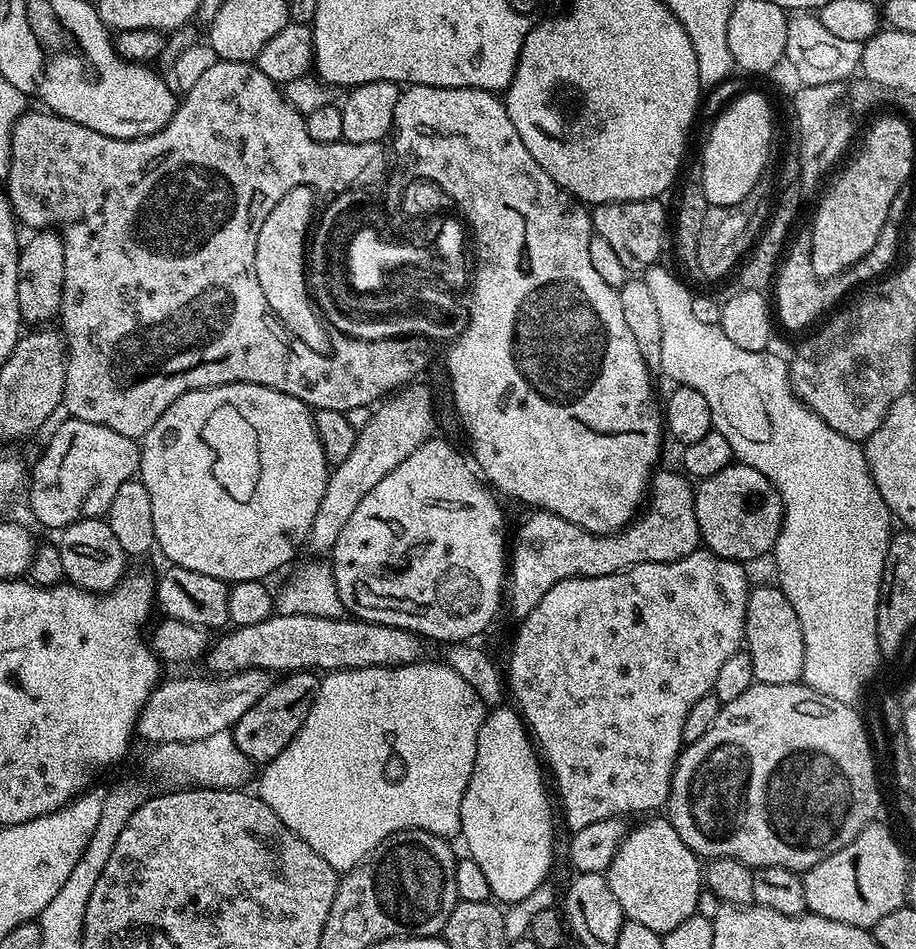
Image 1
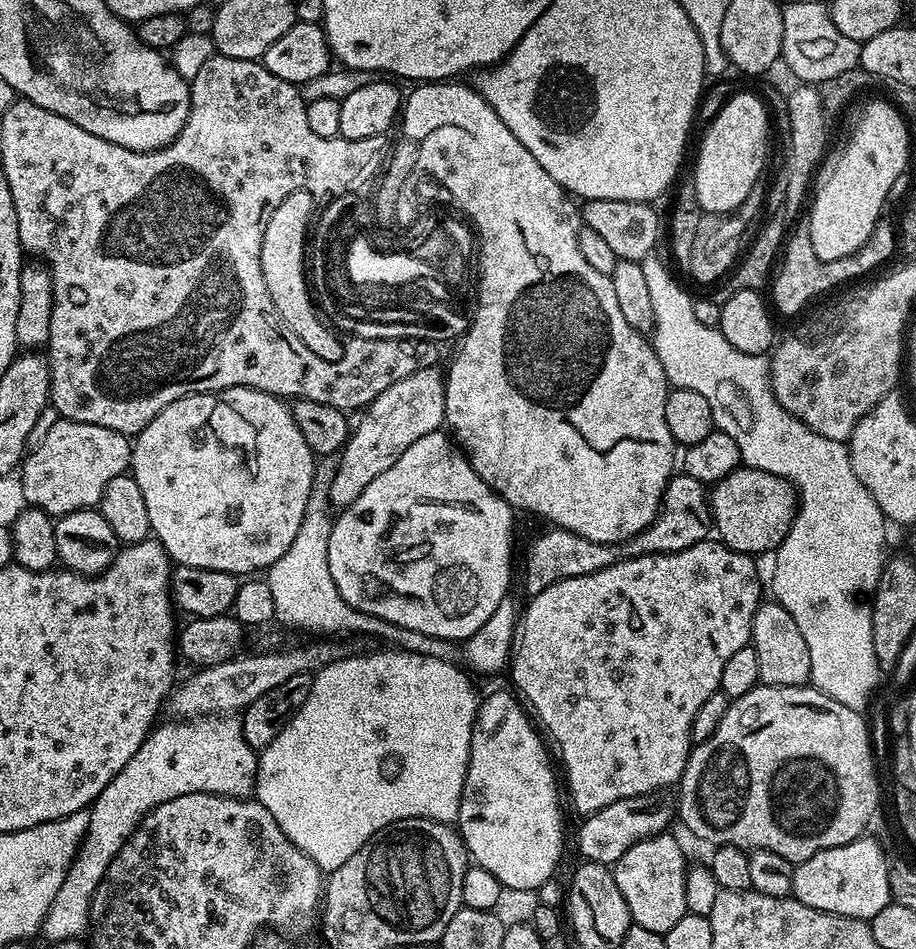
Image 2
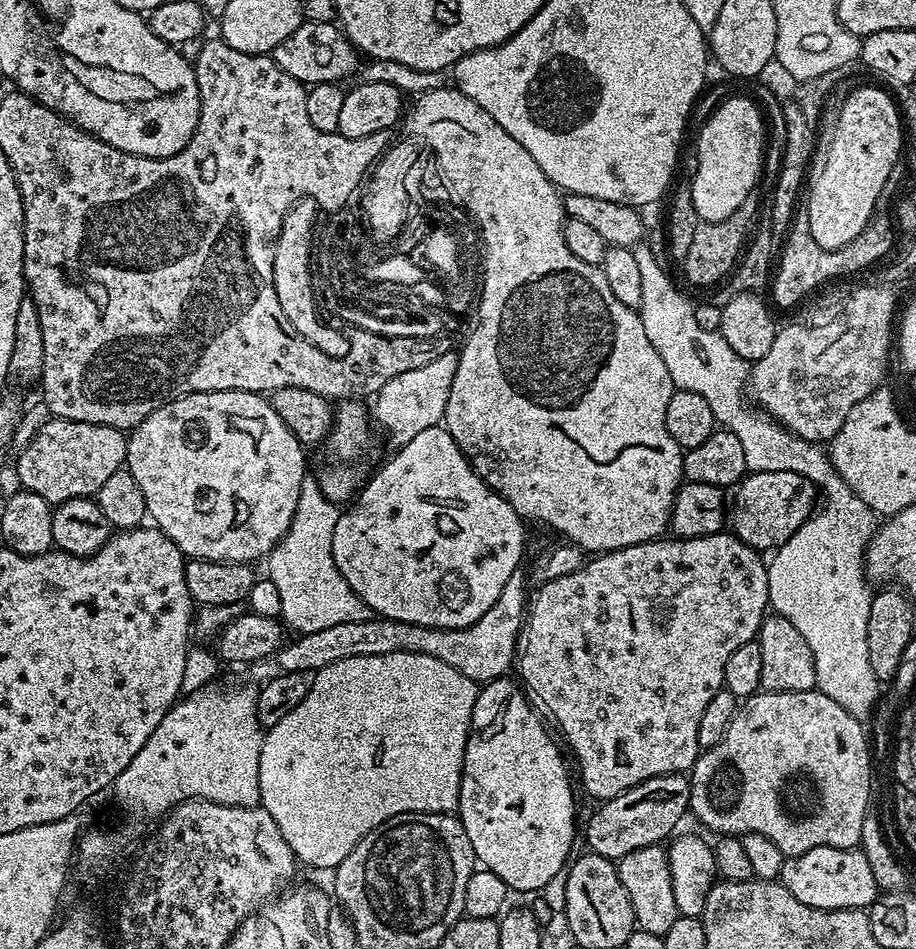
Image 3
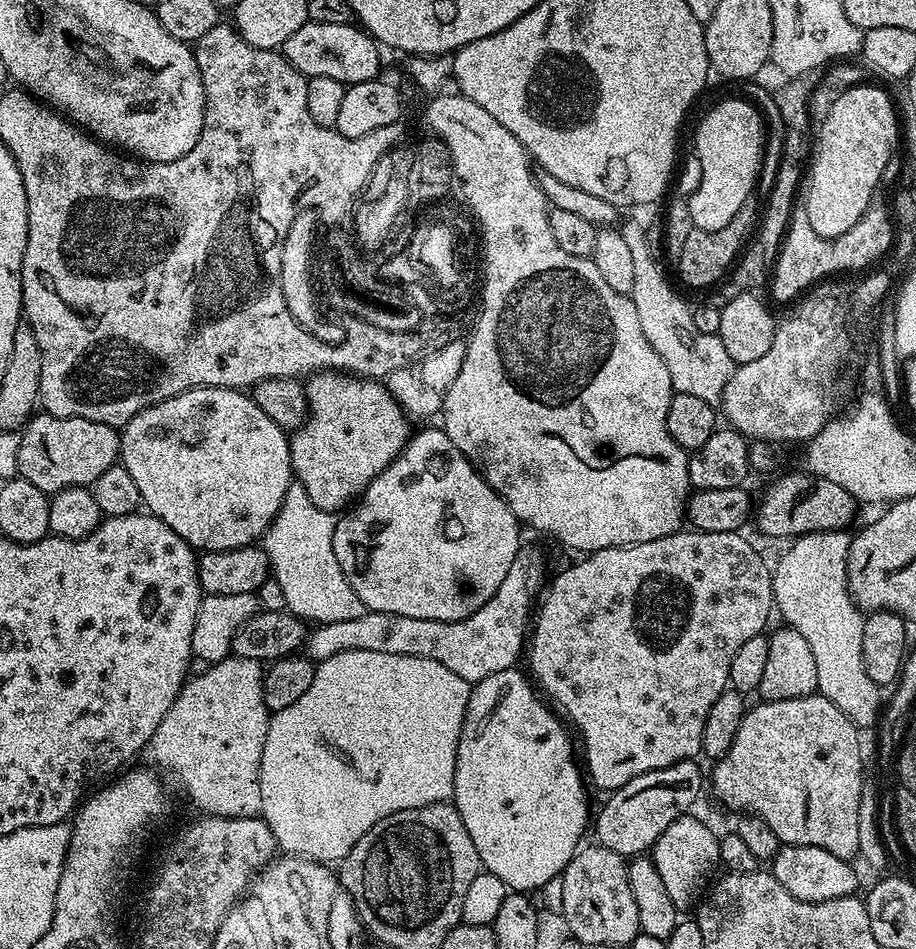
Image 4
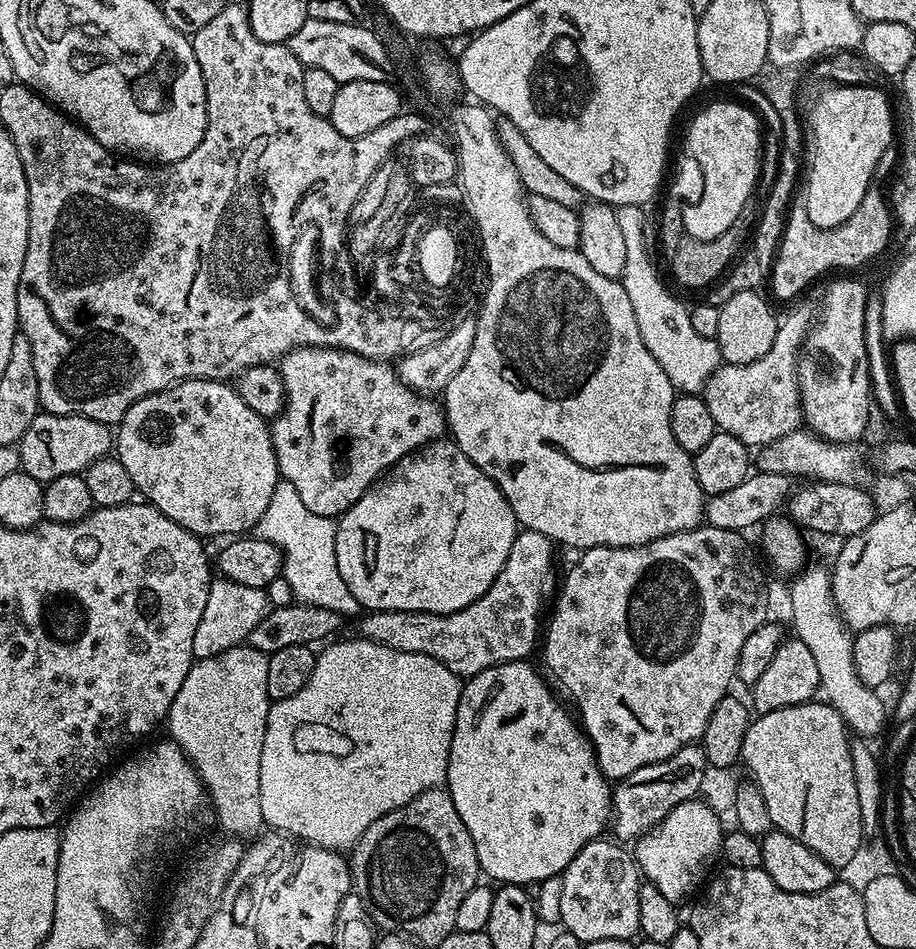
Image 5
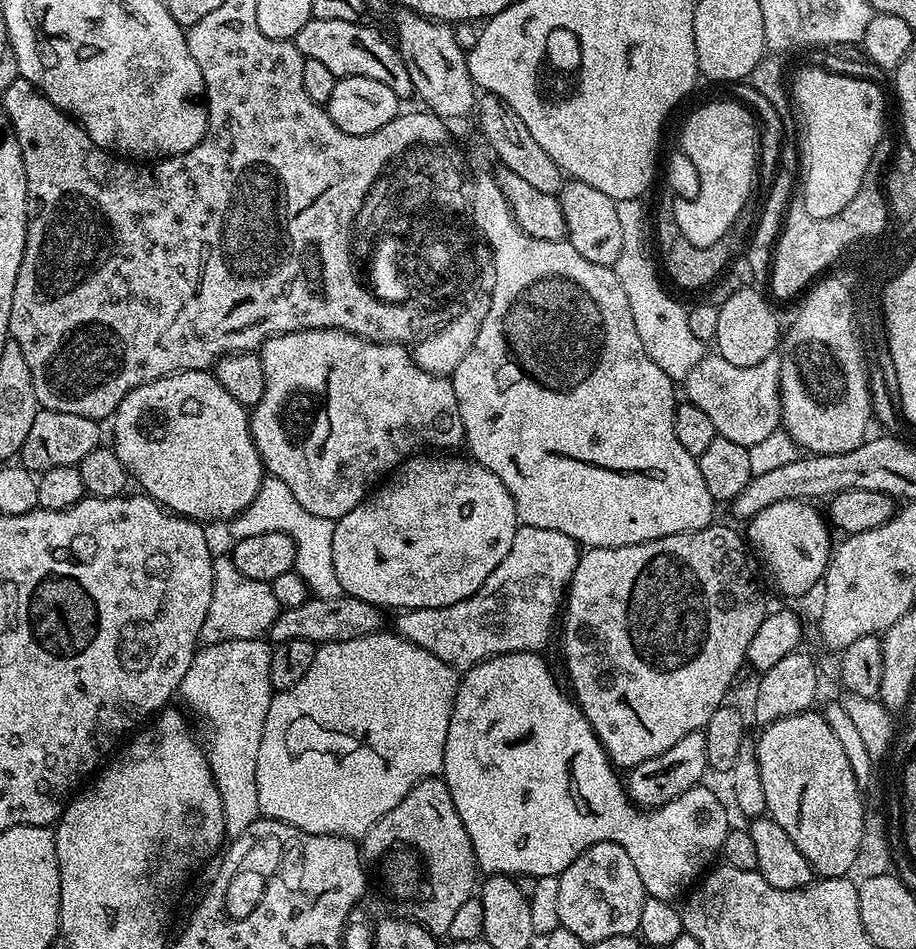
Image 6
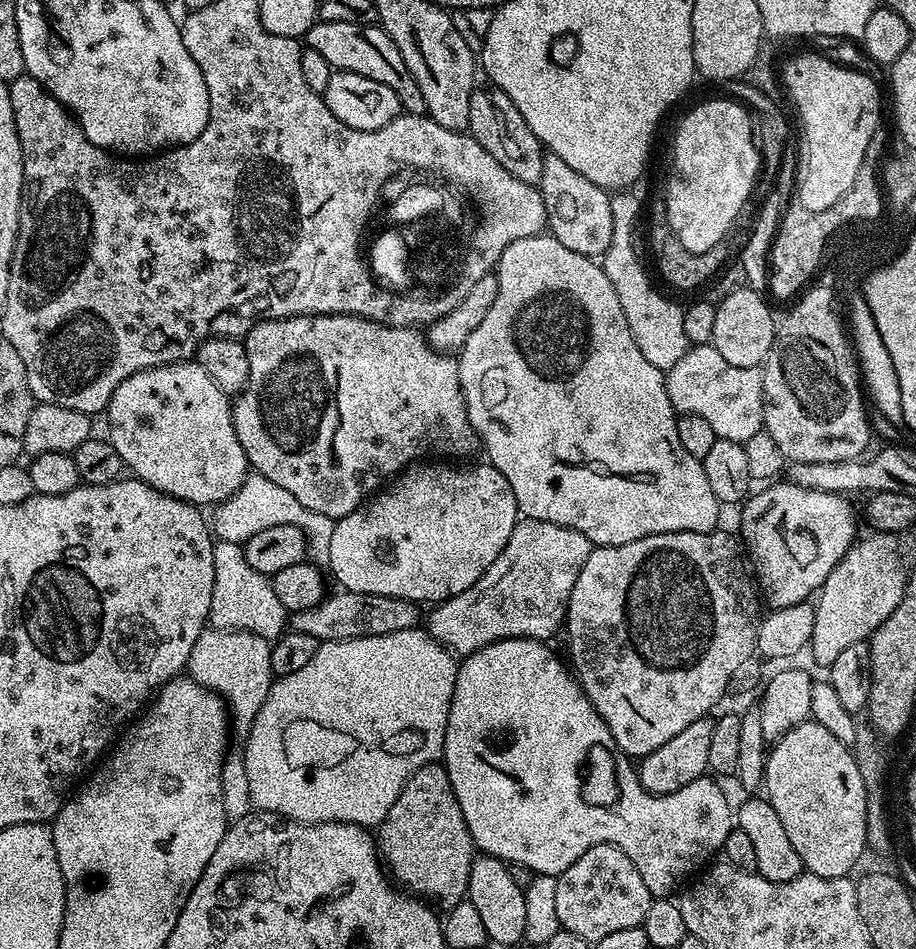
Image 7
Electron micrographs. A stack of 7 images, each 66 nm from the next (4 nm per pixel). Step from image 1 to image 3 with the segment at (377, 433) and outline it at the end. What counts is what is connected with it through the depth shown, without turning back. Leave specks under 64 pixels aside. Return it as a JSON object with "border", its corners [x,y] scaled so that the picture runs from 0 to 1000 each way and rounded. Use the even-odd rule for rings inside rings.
{"border":[[[491,369],[483,373],[483,377],[474,377],[465,381],[465,386],[456,386],[456,390],[443,390],[443,394],[434,394],[434,398],[426,398],[421,407],[412,413],[405,427],[404,438],[417,454],[424,458],[429,473],[438,472],[448,462],[452,462],[461,453],[477,450],[485,442],[487,424],[491,419],[491,407],[496,403],[496,394],[500,390],[500,375]]]}

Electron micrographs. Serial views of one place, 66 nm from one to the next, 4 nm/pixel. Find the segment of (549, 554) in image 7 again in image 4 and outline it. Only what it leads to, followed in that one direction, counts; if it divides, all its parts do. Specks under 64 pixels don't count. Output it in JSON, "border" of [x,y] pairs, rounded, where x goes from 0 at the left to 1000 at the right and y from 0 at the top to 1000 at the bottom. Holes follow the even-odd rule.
{"border":[[[572,575],[569,576],[568,583],[561,588],[561,592],[557,592],[557,602],[552,605],[552,609],[548,609],[548,617],[544,617],[544,622],[539,622],[539,626],[535,631],[531,633],[525,641],[517,643],[517,647],[513,647],[509,651],[497,653],[496,655],[478,655],[477,653],[462,653],[461,651],[443,651],[443,647],[421,647],[420,645],[403,645],[400,643],[395,647],[395,651],[381,651],[378,655],[360,655],[359,658],[350,658],[342,661],[340,665],[337,665],[335,674],[332,675],[330,687],[331,690],[335,691],[336,694],[342,698],[348,698],[356,693],[365,693],[365,689],[373,689],[378,685],[409,685],[412,689],[443,689],[452,693],[469,693],[474,698],[483,698],[483,702],[487,702],[487,706],[496,706],[496,710],[500,710],[500,714],[509,714],[512,719],[519,719],[531,714],[535,710],[544,710],[544,706],[564,703],[566,697],[563,697],[563,694],[566,694],[567,691],[569,694],[570,688],[574,683],[574,671],[579,666],[579,649],[576,653],[576,644],[581,641],[581,631],[583,631],[585,627],[587,627],[586,629],[591,627],[592,616],[595,614],[595,611],[593,611],[594,590],[590,587],[588,580]]]}

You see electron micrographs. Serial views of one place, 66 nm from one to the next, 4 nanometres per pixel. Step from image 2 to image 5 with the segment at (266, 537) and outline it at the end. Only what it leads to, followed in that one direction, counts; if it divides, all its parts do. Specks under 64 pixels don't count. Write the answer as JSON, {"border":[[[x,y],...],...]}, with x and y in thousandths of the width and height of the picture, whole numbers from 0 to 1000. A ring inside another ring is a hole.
{"border":[[[200,400],[199,404],[192,405],[188,409],[177,411],[172,415],[164,415],[151,424],[146,424],[146,428],[142,428],[142,432],[138,432],[138,436],[131,442],[131,446],[126,452],[124,479],[133,487],[133,491],[138,491],[138,499],[142,499],[145,515],[152,522],[154,518],[157,522],[154,524],[160,530],[177,537],[177,542],[181,542],[181,546],[194,550],[194,554],[207,558],[213,565],[219,567],[226,567],[226,565],[257,567],[263,563],[274,562],[278,557],[282,546],[290,537],[290,533],[295,533],[295,525],[299,522],[299,512],[308,505],[299,478],[294,444],[289,439],[277,436],[277,432],[273,432],[273,428],[269,428],[269,424],[264,424],[264,419],[258,414],[258,410],[252,404],[238,400]]]}

